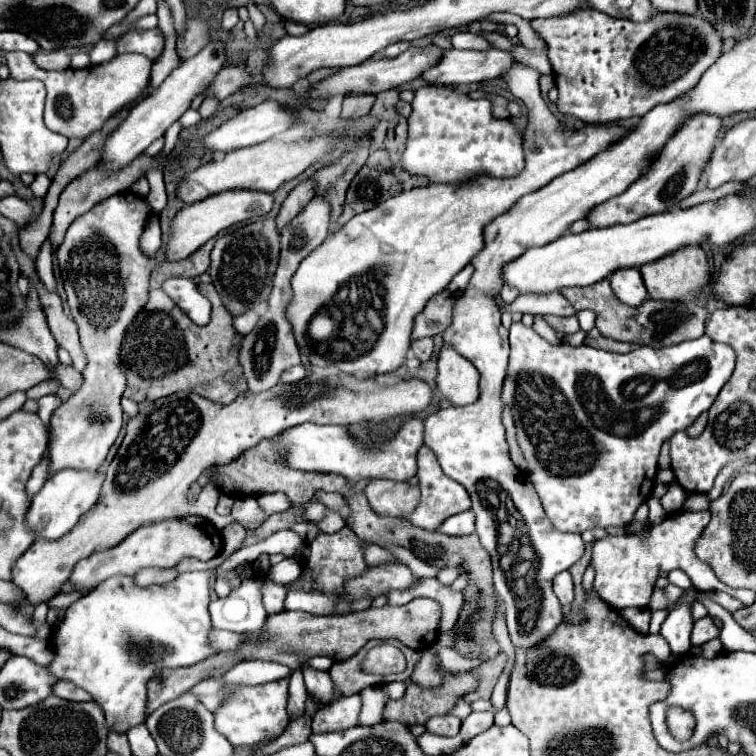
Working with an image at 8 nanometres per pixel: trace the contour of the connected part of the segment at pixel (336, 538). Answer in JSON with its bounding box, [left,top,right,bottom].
[287,527,367,593]

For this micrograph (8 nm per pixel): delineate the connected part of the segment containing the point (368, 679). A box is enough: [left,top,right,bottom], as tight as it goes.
[329,639,421,695]

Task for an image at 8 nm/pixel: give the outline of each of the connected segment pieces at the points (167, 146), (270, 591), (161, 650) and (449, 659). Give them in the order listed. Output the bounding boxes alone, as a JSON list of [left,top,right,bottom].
[[157,121,182,158],[251,571,287,615],[49,571,219,733],[430,639,483,672]]

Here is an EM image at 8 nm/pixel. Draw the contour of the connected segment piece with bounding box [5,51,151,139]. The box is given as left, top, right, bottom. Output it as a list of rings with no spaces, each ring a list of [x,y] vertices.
[[[9,51],[9,53],[5,53],[5,59],[7,59],[11,79],[15,79],[15,81],[39,79],[45,83],[45,87],[47,87],[45,125],[55,133],[61,133],[65,137],[79,137],[79,139],[87,139],[93,131],[99,131],[111,115],[115,115],[125,105],[135,101],[141,95],[141,91],[147,87],[149,73],[151,73],[151,59],[137,55],[137,53],[123,53],[123,55],[117,55],[111,61],[105,61],[101,65],[93,65],[87,69],[65,69],[65,71],[43,71],[33,63],[33,57],[23,51]]]

